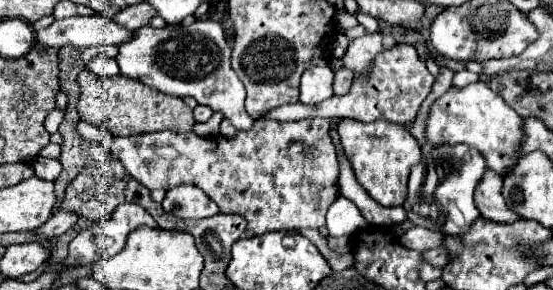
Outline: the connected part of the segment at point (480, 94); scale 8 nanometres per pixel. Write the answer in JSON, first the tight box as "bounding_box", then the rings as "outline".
{"bounding_box":[425,81,523,175],"outline":[[[477,81],[463,89],[449,87],[445,95],[433,101],[425,121],[425,139],[429,145],[465,143],[483,153],[489,169],[503,175],[505,169],[513,163],[513,153],[521,143],[521,125],[523,117],[517,115],[483,81]]]}

